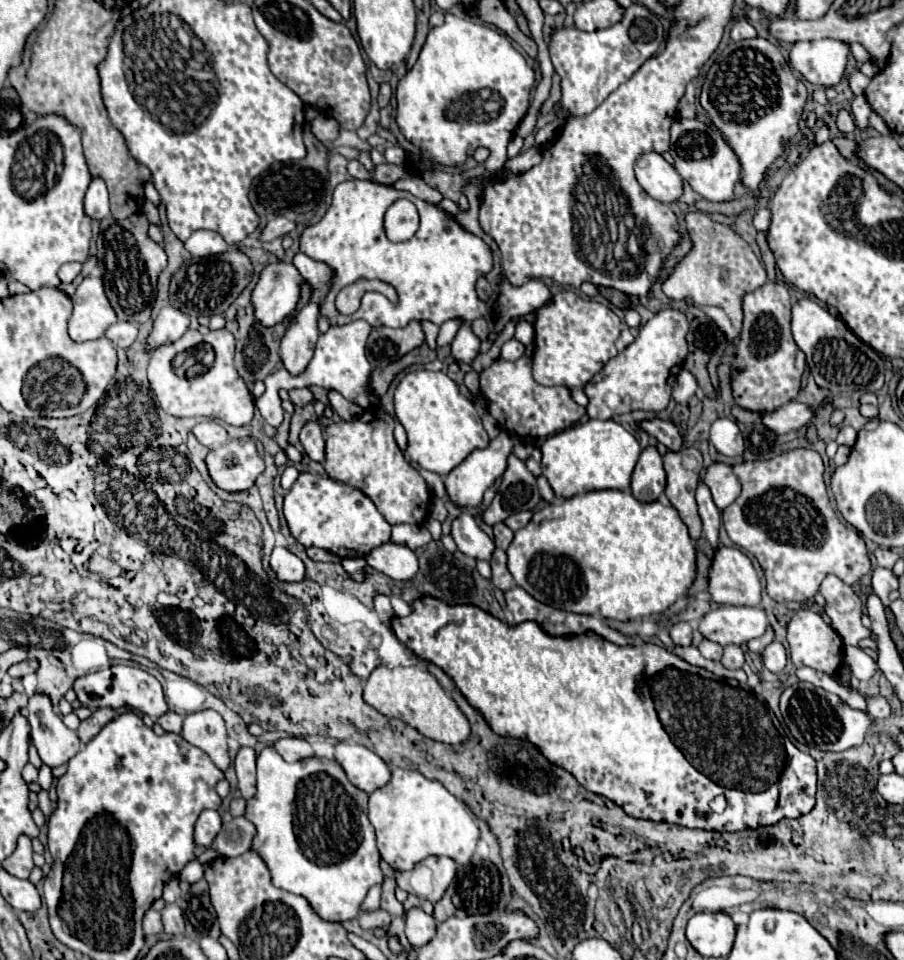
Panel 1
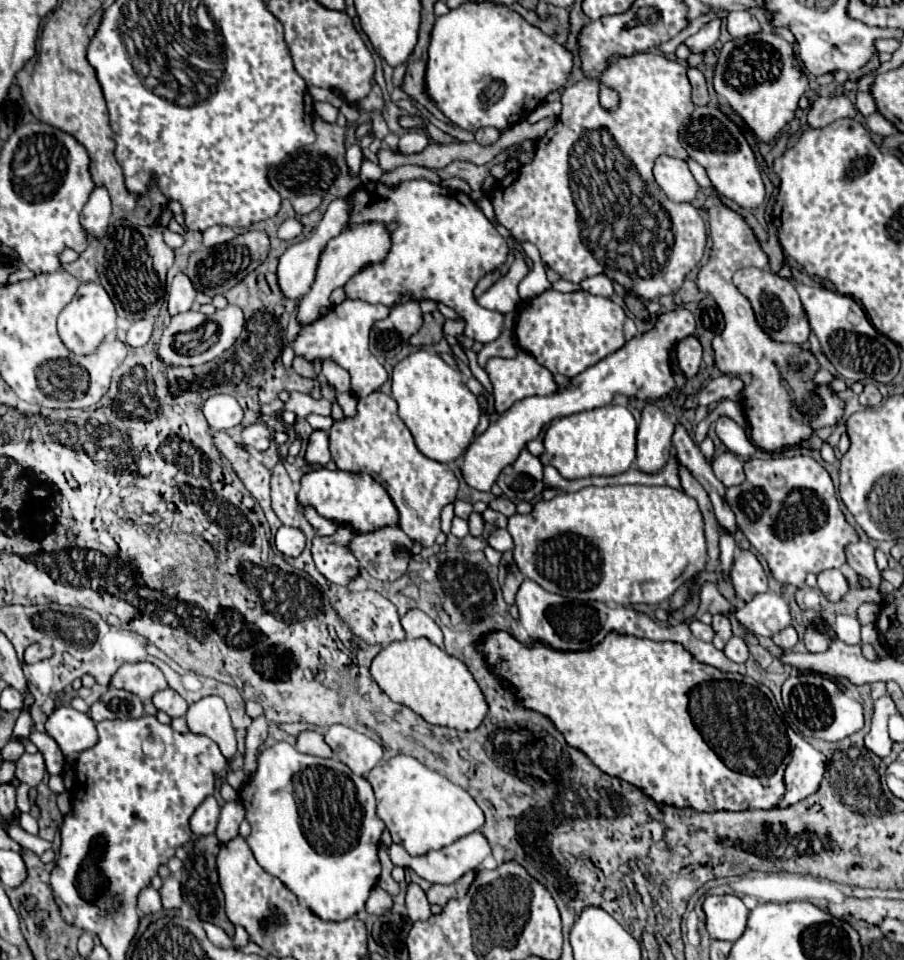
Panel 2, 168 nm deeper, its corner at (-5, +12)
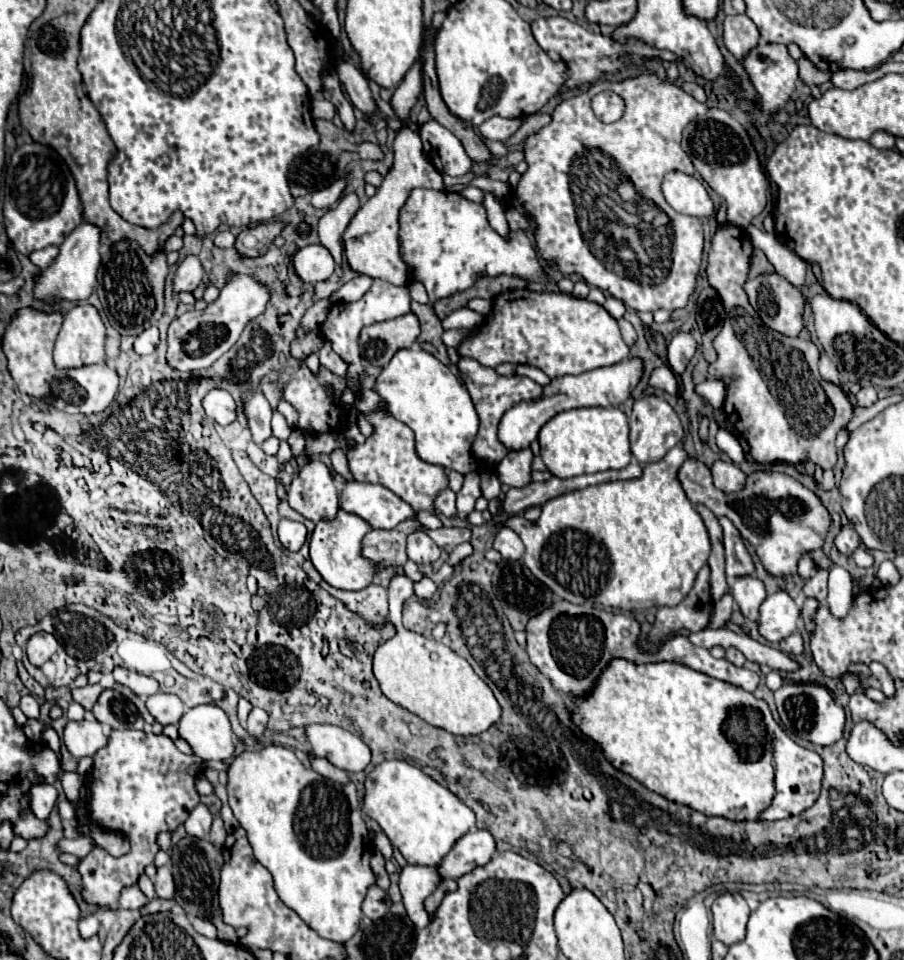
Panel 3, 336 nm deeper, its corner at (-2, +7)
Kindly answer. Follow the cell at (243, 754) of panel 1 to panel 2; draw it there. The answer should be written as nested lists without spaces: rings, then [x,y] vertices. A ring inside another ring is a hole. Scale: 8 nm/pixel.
[[[259,715],[247,727],[247,739],[245,739],[247,751],[245,751],[245,767],[243,767],[243,771],[247,775],[251,775],[255,771],[255,765],[257,765],[255,757],[257,757],[257,751],[265,739],[267,739],[267,721],[265,721],[265,715]]]

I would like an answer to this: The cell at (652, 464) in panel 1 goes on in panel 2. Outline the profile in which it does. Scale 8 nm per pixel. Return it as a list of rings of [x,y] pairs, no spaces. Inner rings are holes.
[[[647,403],[641,411],[637,427],[637,467],[645,473],[657,473],[669,459],[675,423],[669,413],[655,403]]]

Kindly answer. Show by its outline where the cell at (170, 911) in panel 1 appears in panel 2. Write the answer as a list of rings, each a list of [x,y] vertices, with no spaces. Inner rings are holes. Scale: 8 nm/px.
[[[173,875],[163,879],[163,887],[161,887],[159,893],[161,893],[161,901],[163,901],[165,909],[181,907],[181,887],[179,887],[179,881]]]

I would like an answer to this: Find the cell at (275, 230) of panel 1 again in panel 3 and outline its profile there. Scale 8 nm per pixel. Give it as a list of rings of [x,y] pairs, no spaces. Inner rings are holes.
[[[348,176],[342,178],[342,180],[338,180],[334,186],[328,186],[326,190],[314,192],[314,194],[310,196],[310,204],[312,204],[314,208],[330,208],[330,206],[334,206],[334,204],[338,202],[338,198],[340,198],[340,194],[342,194],[346,182],[348,182]]]

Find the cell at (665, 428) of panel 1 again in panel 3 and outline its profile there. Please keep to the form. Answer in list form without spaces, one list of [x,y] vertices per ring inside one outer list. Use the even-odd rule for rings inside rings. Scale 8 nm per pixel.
[[[720,516],[720,526],[724,530],[724,550],[726,550],[726,576],[736,578],[736,576],[746,576],[754,572],[752,558],[740,538],[740,532],[736,526],[726,518]]]

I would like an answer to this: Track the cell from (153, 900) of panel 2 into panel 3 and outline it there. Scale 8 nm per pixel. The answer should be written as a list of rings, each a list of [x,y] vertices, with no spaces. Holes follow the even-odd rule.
[[[130,886],[122,892],[122,898],[120,898],[120,908],[126,908],[126,910],[140,910],[142,906],[146,906],[150,900],[142,894],[142,890],[138,886]]]

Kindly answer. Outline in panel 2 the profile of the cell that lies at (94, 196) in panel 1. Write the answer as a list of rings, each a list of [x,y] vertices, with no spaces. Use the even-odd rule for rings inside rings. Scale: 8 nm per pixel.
[[[95,187],[87,205],[81,211],[81,227],[89,239],[101,239],[109,225],[111,217],[111,199],[107,189]]]

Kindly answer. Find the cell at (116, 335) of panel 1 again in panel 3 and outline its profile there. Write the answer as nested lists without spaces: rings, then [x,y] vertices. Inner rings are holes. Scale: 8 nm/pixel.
[[[148,328],[134,340],[134,352],[136,354],[152,354],[158,344],[158,328]]]

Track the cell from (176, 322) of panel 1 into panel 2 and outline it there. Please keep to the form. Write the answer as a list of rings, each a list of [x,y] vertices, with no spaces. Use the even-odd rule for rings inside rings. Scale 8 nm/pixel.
[[[181,271],[175,275],[173,283],[171,283],[171,289],[169,289],[169,313],[171,315],[177,315],[177,313],[183,313],[183,311],[189,311],[193,301],[195,301],[195,289],[193,289],[193,283],[189,281],[189,277]]]

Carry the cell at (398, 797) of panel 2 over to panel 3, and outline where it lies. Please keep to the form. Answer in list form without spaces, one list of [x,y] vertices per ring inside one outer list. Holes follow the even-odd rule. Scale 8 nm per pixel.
[[[386,760],[366,776],[364,814],[380,824],[412,866],[436,866],[476,822],[476,814],[456,794],[406,760]]]

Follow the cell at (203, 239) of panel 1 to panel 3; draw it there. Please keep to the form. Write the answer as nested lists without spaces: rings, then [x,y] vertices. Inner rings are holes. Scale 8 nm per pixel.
[[[224,230],[224,232],[218,232],[216,234],[216,238],[214,238],[214,246],[218,246],[218,248],[232,248],[234,246],[234,234],[232,232],[228,232],[228,230]]]

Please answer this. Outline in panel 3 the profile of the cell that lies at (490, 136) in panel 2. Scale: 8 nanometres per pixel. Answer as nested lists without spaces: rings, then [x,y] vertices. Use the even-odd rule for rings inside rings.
[[[490,118],[484,124],[478,126],[478,132],[484,140],[500,140],[504,142],[506,138],[510,138],[520,126],[520,120],[516,118]]]

